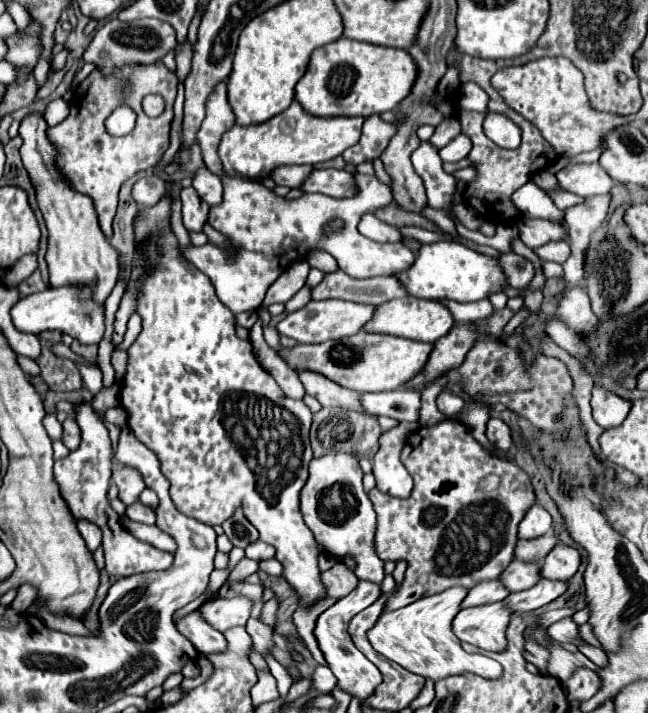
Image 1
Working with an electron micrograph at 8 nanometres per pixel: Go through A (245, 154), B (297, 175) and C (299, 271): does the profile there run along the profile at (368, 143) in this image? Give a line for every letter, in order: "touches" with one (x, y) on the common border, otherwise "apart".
A: touches (359, 139)
B: apart
C: apart

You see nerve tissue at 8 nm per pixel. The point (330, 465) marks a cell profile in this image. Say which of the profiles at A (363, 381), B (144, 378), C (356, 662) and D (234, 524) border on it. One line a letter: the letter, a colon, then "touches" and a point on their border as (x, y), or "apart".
A: apart
B: touches (299, 504)
C: touches (370, 581)
D: apart

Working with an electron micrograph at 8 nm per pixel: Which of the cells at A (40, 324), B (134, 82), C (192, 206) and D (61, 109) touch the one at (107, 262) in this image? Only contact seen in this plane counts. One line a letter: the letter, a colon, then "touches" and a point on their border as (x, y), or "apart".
A: touches (81, 284)
B: touches (72, 186)
C: apart
D: touches (46, 121)

